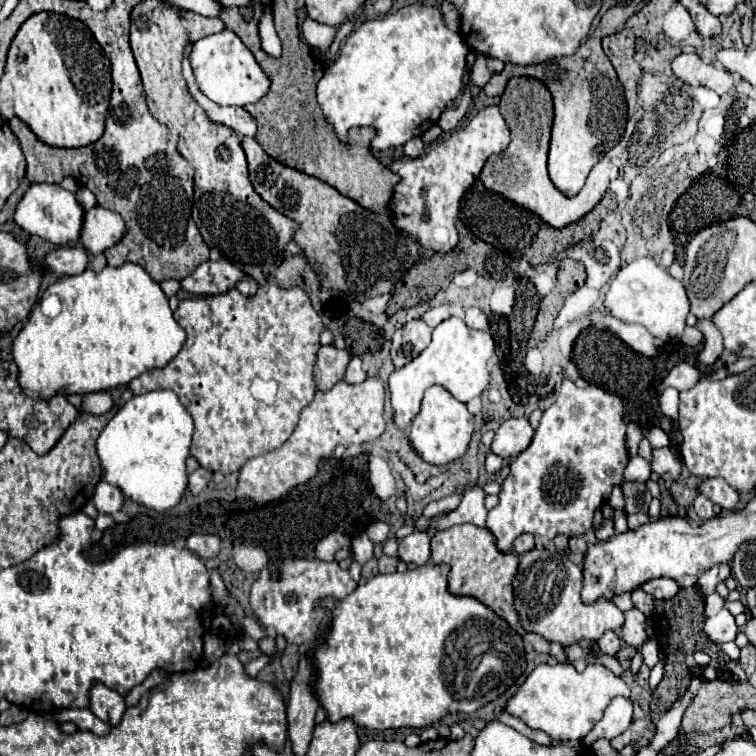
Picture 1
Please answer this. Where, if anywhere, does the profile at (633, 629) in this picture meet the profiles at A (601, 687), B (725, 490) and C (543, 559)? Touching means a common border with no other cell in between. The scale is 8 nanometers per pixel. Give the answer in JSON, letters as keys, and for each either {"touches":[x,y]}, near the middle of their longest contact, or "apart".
{"A":"apart","B":"apart","C":{"touches":[623,621]}}

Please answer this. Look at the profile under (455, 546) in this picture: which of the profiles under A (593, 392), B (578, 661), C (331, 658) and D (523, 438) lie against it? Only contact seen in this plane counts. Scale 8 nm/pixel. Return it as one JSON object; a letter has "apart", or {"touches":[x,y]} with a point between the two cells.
{"A":{"touches":[496,541]},"B":{"touches":[565,654]},"C":{"touches":[478,600]},"D":"apart"}

